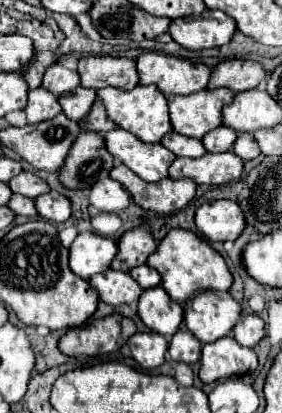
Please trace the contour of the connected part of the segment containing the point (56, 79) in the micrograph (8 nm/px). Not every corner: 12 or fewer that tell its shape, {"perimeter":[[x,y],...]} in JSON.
{"perimeter":[[52,63],[42,87],[54,95],[74,91],[78,73]]}

